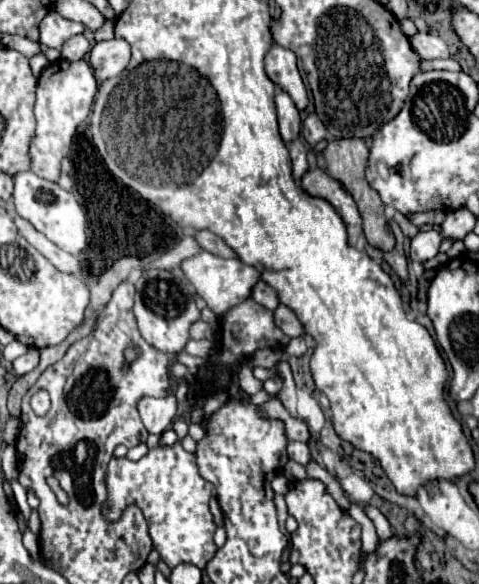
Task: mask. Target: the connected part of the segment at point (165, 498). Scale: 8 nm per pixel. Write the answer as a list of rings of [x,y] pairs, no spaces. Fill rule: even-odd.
[[[177,442],[173,446],[157,446],[155,450],[149,450],[139,462],[127,458],[113,458],[109,462],[105,516],[117,520],[129,504],[137,504],[149,524],[153,548],[169,568],[183,562],[205,568],[217,552],[213,544],[215,524],[209,512],[211,496],[213,486],[199,476],[195,454],[185,452]]]

